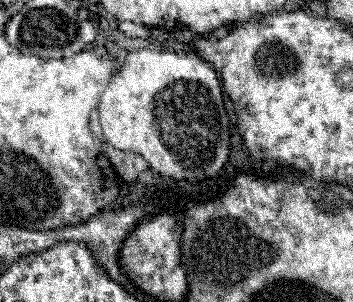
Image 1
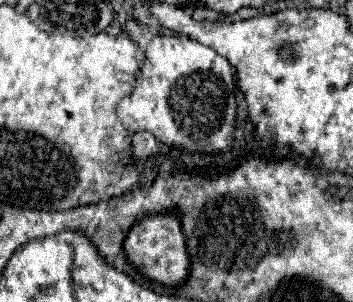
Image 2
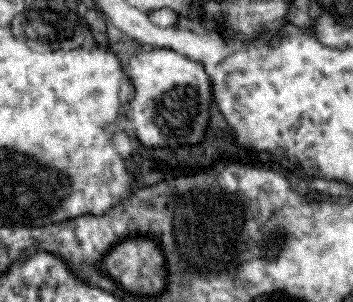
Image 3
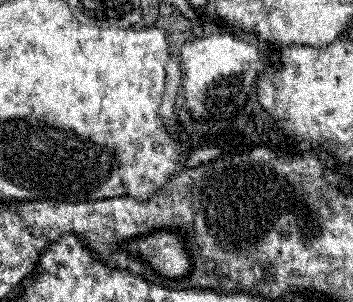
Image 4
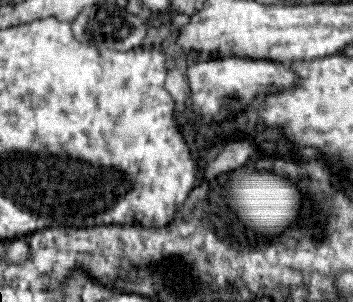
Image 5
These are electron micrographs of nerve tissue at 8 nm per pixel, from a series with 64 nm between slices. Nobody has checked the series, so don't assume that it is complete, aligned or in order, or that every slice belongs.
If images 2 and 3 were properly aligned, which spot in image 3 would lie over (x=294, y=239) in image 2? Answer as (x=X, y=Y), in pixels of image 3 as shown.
(x=276, y=248)

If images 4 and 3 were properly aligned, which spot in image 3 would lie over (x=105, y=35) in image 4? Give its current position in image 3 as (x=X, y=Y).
(x=58, y=57)

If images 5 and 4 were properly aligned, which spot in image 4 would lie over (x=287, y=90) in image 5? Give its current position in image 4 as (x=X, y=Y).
(x=286, y=76)

